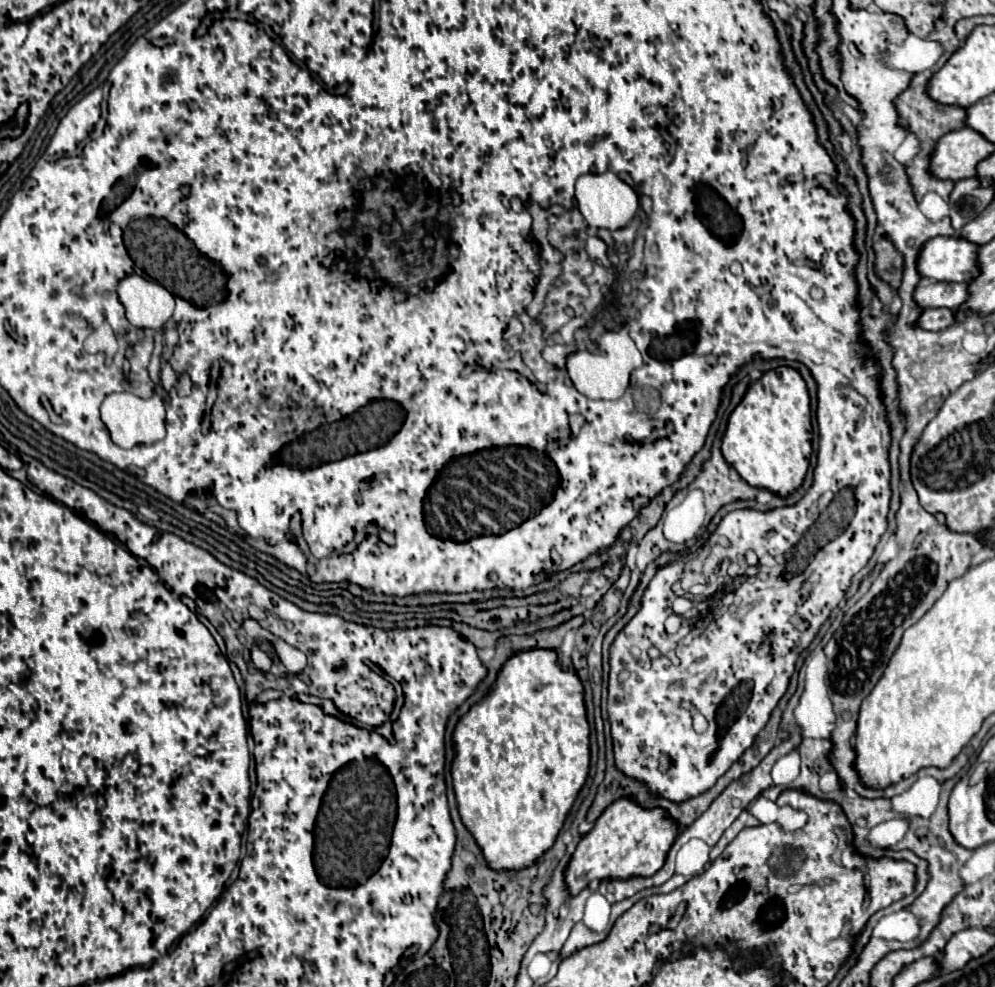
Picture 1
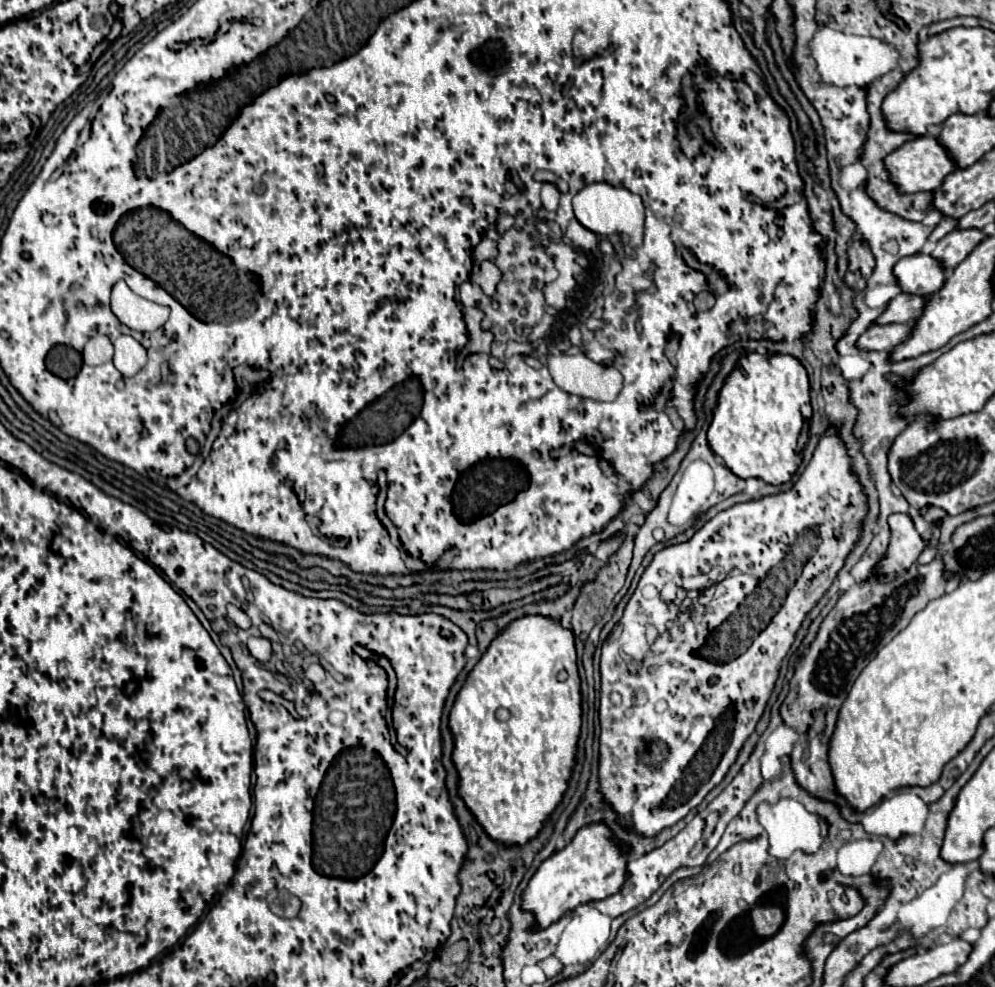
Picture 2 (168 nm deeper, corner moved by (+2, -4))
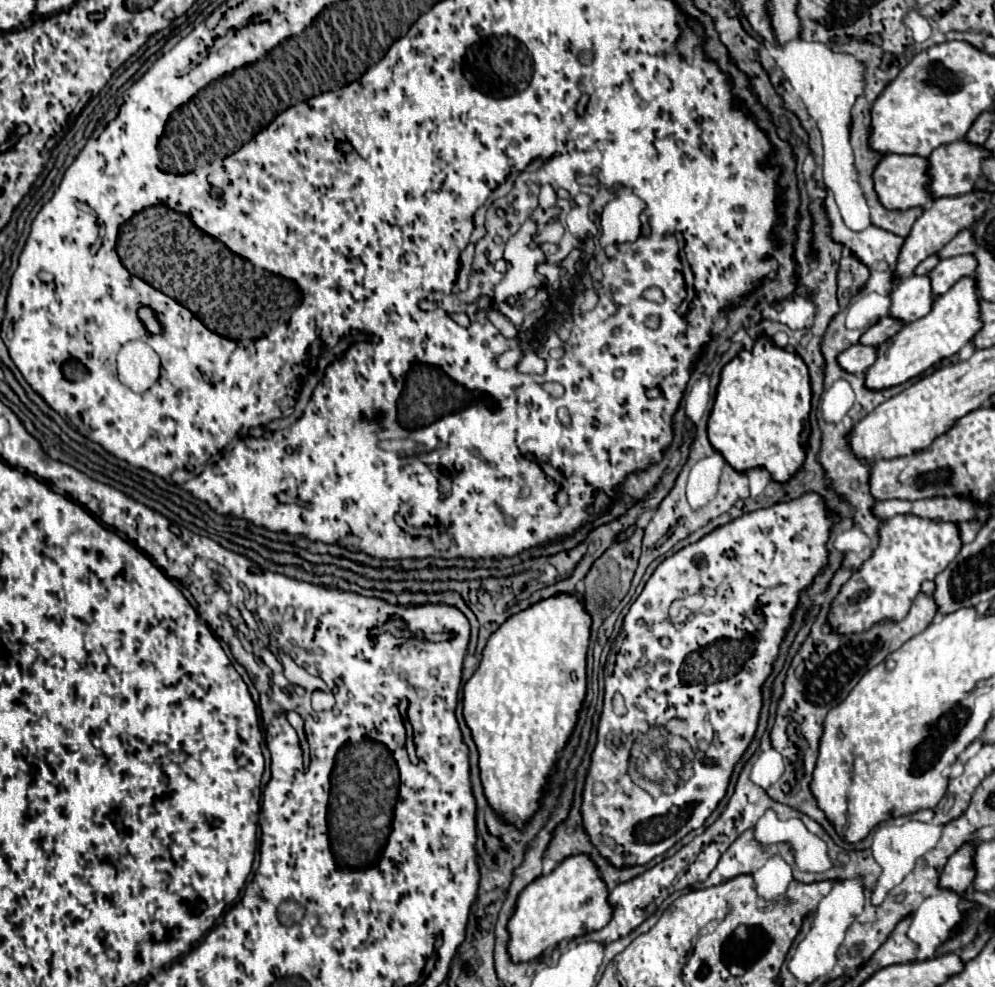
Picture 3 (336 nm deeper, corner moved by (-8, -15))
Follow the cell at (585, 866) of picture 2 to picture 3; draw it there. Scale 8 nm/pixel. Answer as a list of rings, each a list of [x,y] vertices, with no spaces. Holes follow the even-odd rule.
[[[570,856],[562,860],[556,870],[548,876],[536,878],[524,892],[518,896],[516,912],[508,922],[510,942],[508,952],[514,962],[530,962],[538,958],[548,946],[558,944],[560,940],[570,940],[592,930],[606,926],[614,914],[614,908],[608,900],[610,890],[600,876],[598,866],[586,856]]]

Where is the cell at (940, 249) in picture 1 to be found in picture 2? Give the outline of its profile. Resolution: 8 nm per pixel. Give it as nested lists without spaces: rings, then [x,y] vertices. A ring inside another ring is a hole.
[[[910,255],[910,257],[902,257],[896,265],[894,265],[894,277],[898,287],[902,289],[902,293],[910,293],[910,295],[932,295],[936,291],[940,291],[940,287],[946,281],[946,271],[938,267],[938,261],[930,255]]]

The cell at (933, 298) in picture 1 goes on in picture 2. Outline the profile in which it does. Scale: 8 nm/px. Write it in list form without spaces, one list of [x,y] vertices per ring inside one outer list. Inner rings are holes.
[[[908,293],[896,295],[884,309],[884,313],[874,321],[876,325],[888,325],[888,323],[910,323],[920,317],[924,309],[926,297],[916,297]]]

